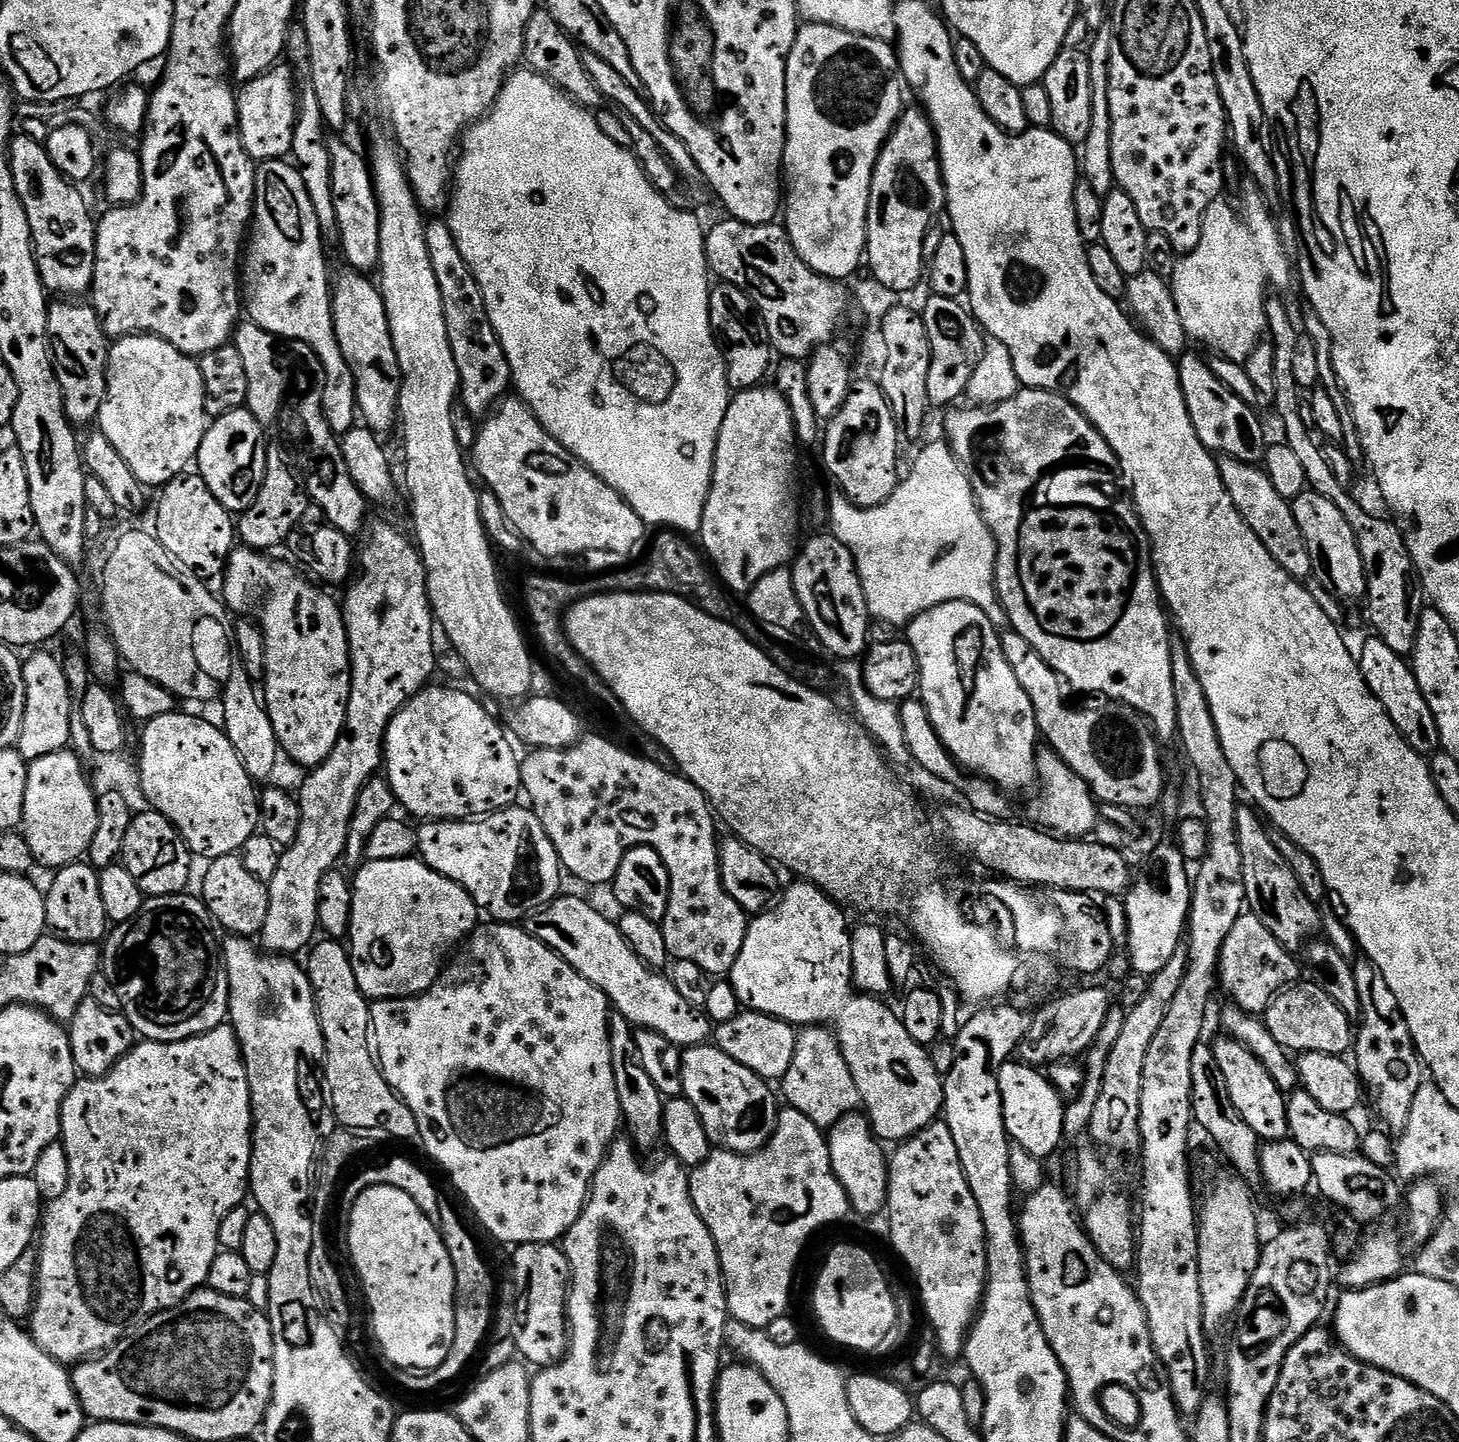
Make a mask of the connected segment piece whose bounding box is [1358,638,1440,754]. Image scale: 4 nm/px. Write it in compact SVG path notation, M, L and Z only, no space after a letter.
M1372 638L1358 648L1358 663L1362 670L1362 678L1366 678L1366 686L1370 686L1372 696L1382 702L1386 714L1400 731L1400 739L1408 743L1421 754L1431 754L1440 748L1438 722L1434 722L1434 714L1418 686L1418 678L1412 672L1411 663L1403 655L1395 653L1379 638Z

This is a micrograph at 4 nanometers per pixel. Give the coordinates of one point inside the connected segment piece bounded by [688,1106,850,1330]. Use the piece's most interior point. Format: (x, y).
(761, 1208)

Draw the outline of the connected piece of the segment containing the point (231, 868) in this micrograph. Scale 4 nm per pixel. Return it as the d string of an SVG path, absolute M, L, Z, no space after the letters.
M239 855L223 856L211 861L204 872L204 893L202 899L208 907L208 916L216 920L232 936L255 937L266 922L268 909L268 885L254 878L240 860Z

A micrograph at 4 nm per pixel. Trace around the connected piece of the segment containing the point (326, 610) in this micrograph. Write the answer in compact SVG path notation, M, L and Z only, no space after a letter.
M237 547L228 557L222 573L222 600L233 613L241 612L241 617L255 618L258 621L264 634L266 658L262 681L263 705L267 709L270 722L273 723L274 734L278 738L283 755L287 759L289 756L294 763L301 764L304 770L311 770L325 760L330 750L334 750L338 738L344 733L352 685L352 661L348 659L344 613L341 605L337 601L335 604L324 593L327 591L313 583L303 571L297 570L291 563L283 564L282 561L271 560L270 557L271 555L256 552L252 548Z

